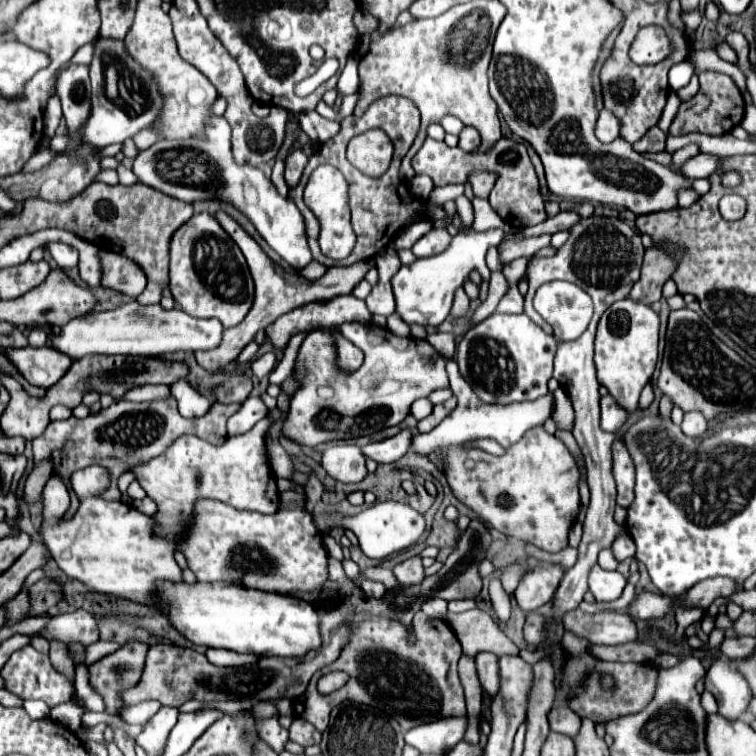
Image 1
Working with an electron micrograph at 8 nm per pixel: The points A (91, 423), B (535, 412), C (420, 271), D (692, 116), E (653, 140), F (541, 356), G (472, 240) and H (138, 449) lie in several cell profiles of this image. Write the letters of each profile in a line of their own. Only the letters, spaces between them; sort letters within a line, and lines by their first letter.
A H
B
C G
D
E
F

